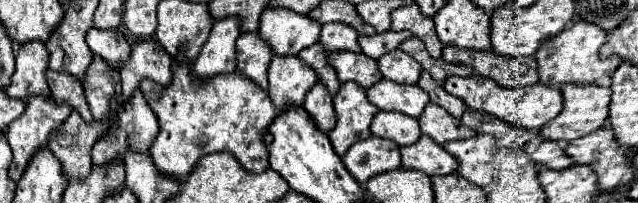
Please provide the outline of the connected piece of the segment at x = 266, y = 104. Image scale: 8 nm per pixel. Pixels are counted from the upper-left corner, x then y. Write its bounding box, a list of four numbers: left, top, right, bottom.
[139,55,277,181]

